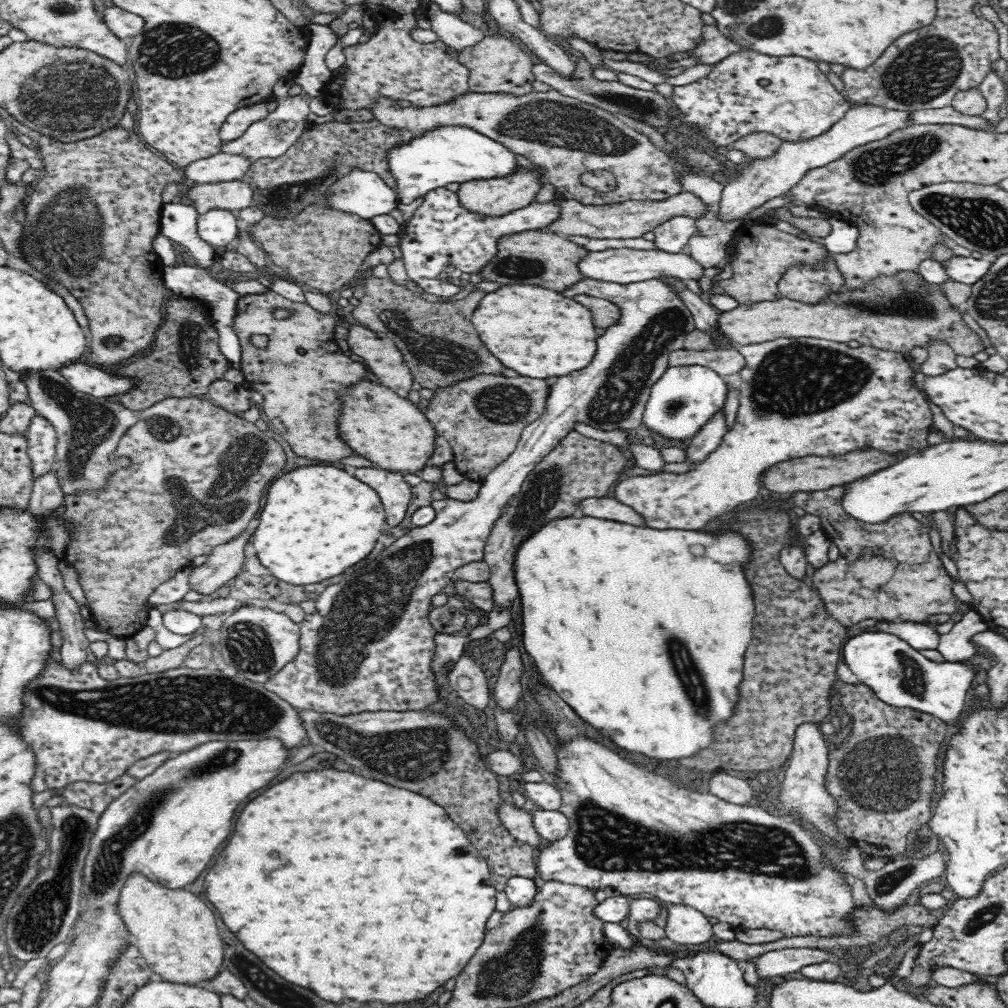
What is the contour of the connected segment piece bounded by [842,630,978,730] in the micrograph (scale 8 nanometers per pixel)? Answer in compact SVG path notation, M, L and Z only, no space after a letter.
M866 630L864 634L850 638L844 644L842 654L850 670L858 676L858 680L866 684L884 704L932 714L944 720L944 724L950 726L950 730L956 730L960 726L960 720L966 708L968 690L972 686L972 680L978 674L978 668L972 666L970 662L938 664L924 658L906 640L900 640L894 634L874 632L874 630Z

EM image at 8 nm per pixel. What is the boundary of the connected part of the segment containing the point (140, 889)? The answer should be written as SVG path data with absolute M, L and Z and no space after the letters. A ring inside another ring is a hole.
M132 874L118 896L118 914L126 924L132 944L140 950L150 970L166 982L198 986L222 972L224 948L214 912L188 890L170 890L142 874Z

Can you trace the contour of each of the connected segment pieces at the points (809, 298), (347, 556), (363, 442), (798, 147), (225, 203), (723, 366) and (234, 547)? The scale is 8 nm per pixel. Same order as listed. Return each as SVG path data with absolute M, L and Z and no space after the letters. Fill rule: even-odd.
M826 250L824 262L814 266L790 266L778 282L782 298L798 300L804 304L818 304L824 296L840 292L846 280L834 262L834 254Z
M310 464L300 466L272 482L252 542L260 562L272 572L272 576L276 576L276 580L294 586L306 586L344 574L348 566L358 564L364 558L372 558L374 546L386 528L386 508L374 488L356 476L334 468L332 464Z
M358 382L340 396L340 402L342 410L338 416L338 436L358 456L378 464L378 468L400 474L424 472L426 462L434 456L434 438L438 432L414 402L374 382Z
M862 104L862 106L856 106L850 112L846 112L846 116L838 124L834 124L830 130L826 130L822 136L802 140L802 142L790 142L790 140L782 142L780 150L774 156L752 160L734 182L724 184L718 220L748 222L746 214L750 214L754 208L762 206L764 202L768 202L774 196L786 196L792 188L796 188L796 184L800 184L800 180L806 176L806 172L810 172L814 168L824 168L826 164L846 156L846 152L850 152L854 148L862 148L864 144L870 144L870 142L886 140L886 136L890 136L892 132L908 128L908 126L910 126L908 112L898 112L898 110L882 108L882 106L874 106L874 104Z
M228 180L216 184L194 184L188 190L188 200L198 210L198 214L206 214L208 210L232 210L240 212L252 206L252 186L244 180Z
M736 348L706 350L706 352L678 350L678 352L670 352L668 356L668 368L672 366L706 366L718 372L722 378L738 380L738 374L746 366L746 360Z
M246 530L232 542L218 544L208 556L208 562L194 568L190 578L186 578L186 582L190 582L190 590L202 596L212 596L218 588L228 586L244 568L244 546L248 540L250 532Z

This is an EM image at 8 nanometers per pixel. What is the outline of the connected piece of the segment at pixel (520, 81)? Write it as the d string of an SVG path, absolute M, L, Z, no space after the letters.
M486 34L482 42L476 46L464 48L458 56L458 60L470 70L470 92L480 92L480 94L490 94L490 92L506 92L514 96L524 96L530 94L534 88L532 84L536 82L536 76L532 72L534 62L530 60L528 54L524 54L518 44L514 44L508 38L500 38L500 34Z

